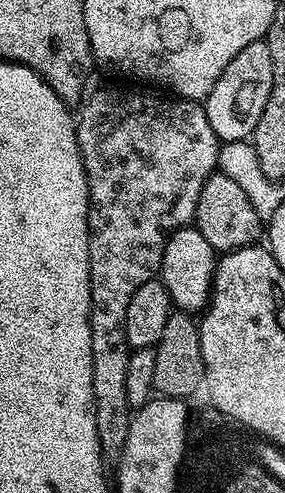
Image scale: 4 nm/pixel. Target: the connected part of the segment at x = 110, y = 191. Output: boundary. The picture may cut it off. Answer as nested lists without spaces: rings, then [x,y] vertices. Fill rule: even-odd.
[[[95,90],[82,99],[77,110],[75,122],[75,135],[79,141],[81,160],[87,177],[87,231],[89,232],[89,272],[91,273],[91,343],[93,344],[93,404],[95,405],[95,423],[97,424],[97,440],[100,451],[108,459],[118,459],[125,448],[125,440],[129,436],[131,416],[133,408],[129,404],[129,396],[125,396],[125,376],[129,372],[129,356],[131,346],[125,336],[125,311],[129,309],[129,300],[141,284],[152,281],[160,273],[163,265],[163,249],[167,243],[167,237],[174,230],[181,230],[185,226],[192,225],[197,212],[197,200],[201,196],[201,188],[205,188],[205,180],[209,180],[211,174],[216,173],[219,165],[219,147],[221,145],[218,136],[213,132],[213,124],[209,124],[209,116],[206,109],[198,102],[189,102],[186,98],[178,96],[163,96],[167,98],[154,98],[151,94],[138,94],[135,90]]]

